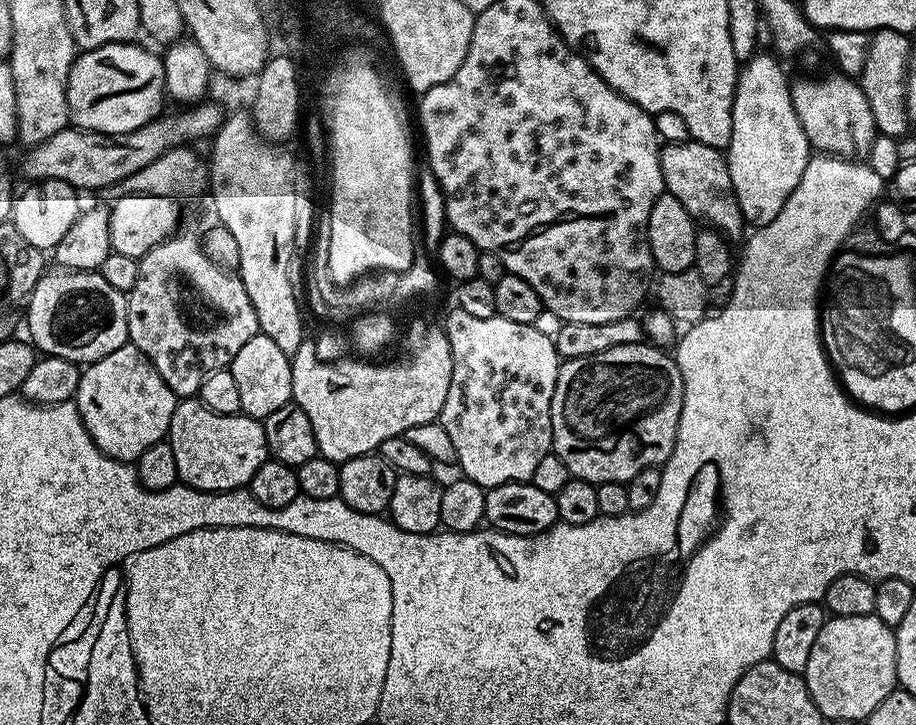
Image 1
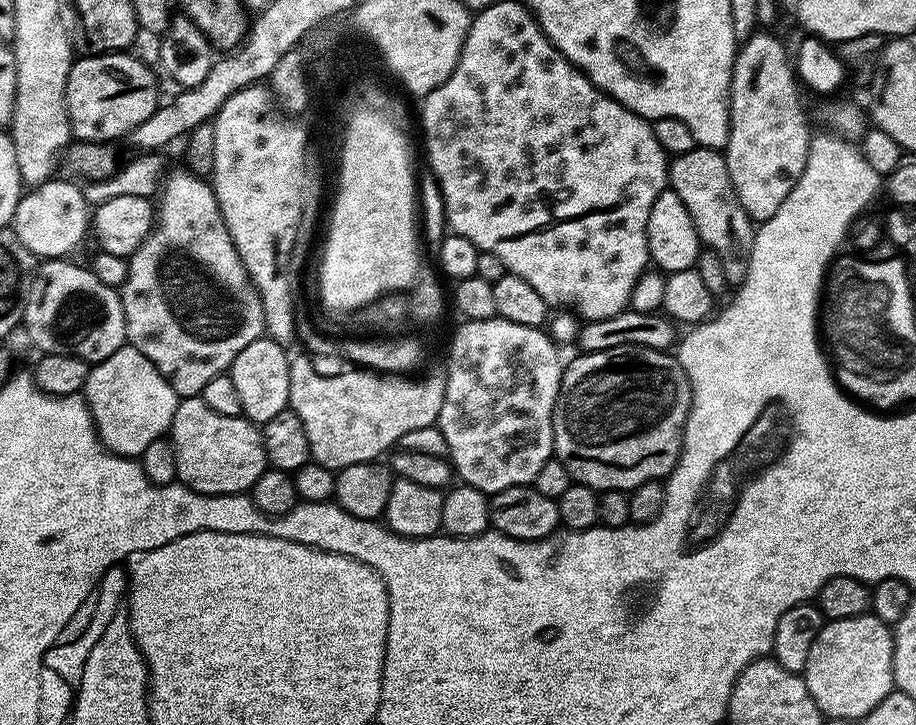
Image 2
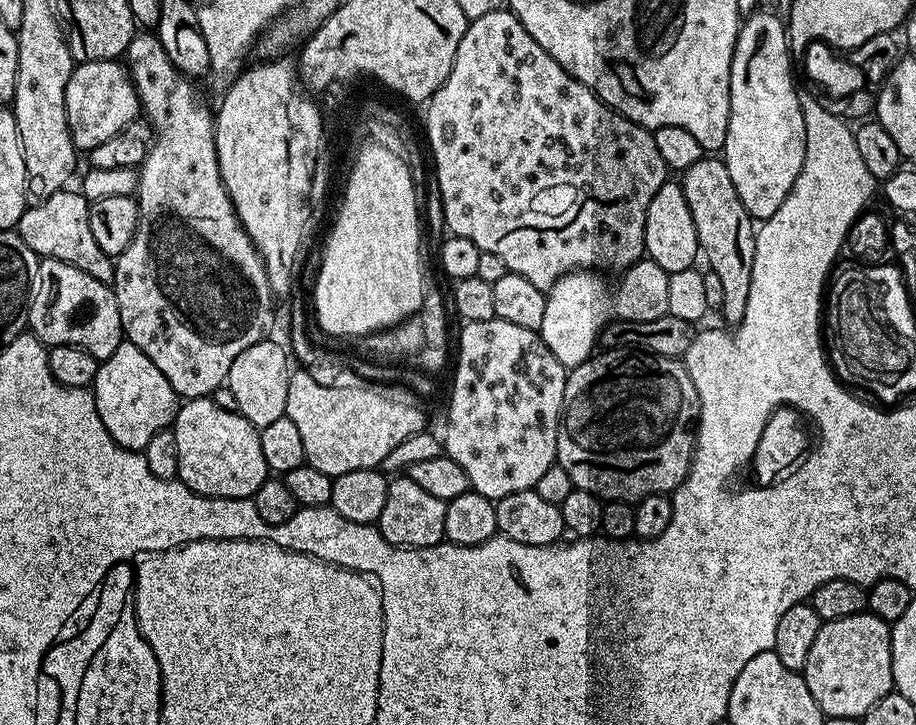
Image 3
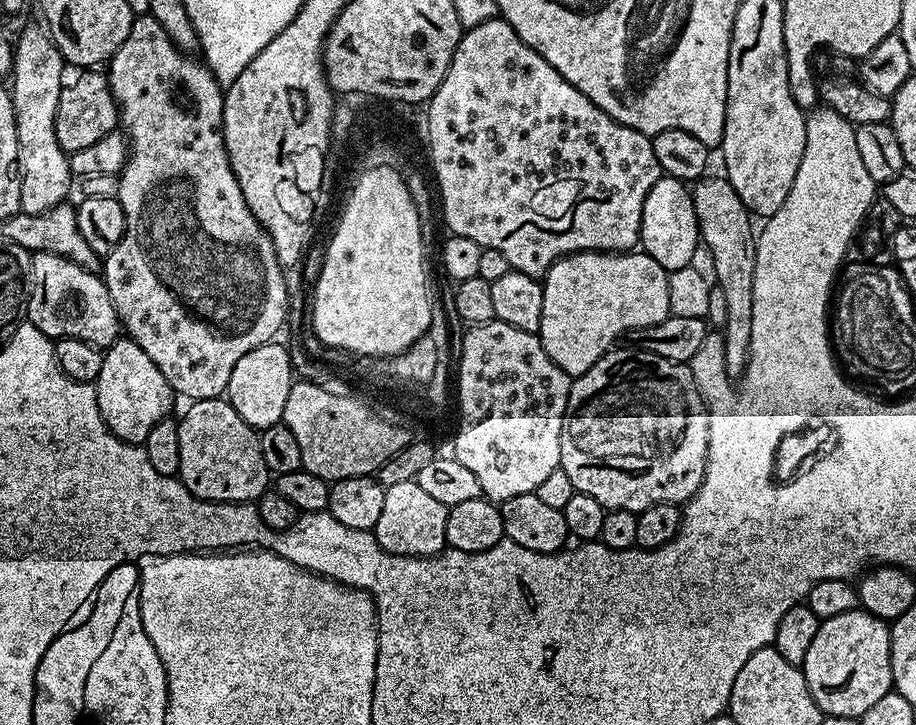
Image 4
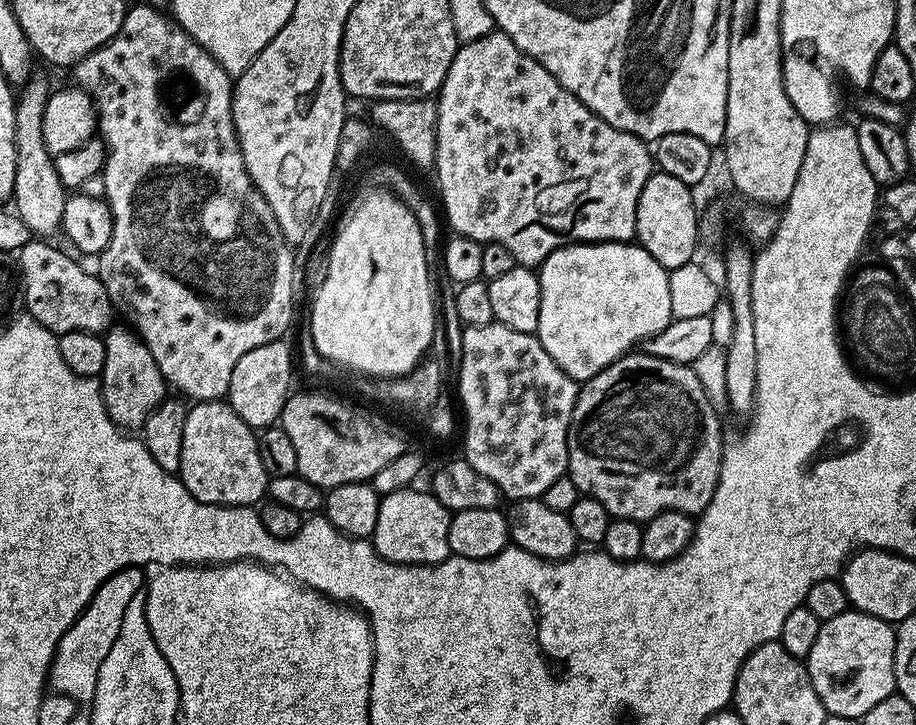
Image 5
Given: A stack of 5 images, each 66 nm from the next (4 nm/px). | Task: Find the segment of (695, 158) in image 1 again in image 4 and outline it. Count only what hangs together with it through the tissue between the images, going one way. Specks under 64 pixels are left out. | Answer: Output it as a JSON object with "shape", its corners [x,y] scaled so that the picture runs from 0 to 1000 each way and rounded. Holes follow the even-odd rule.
{"shape":[[[770,241],[759,250],[755,259],[755,277],[758,279],[758,295],[762,301],[764,313],[764,330],[767,341],[773,341],[773,353],[777,357],[777,375],[781,396],[788,400],[788,407],[793,410],[793,444],[788,454],[790,470],[790,503],[796,526],[803,527],[812,517],[817,509],[817,490],[819,488],[819,455],[823,450],[823,367],[825,366],[825,327],[826,321],[821,320],[822,299],[819,297],[816,284],[806,273],[801,257],[789,243]]]}

